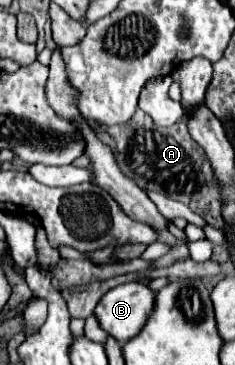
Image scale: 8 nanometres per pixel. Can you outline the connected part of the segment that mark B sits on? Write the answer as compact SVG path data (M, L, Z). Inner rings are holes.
M142 283L118 285L100 299L94 315L108 335L112 333L118 343L126 343L132 335L138 335L142 323L146 323L154 293L156 291Z

